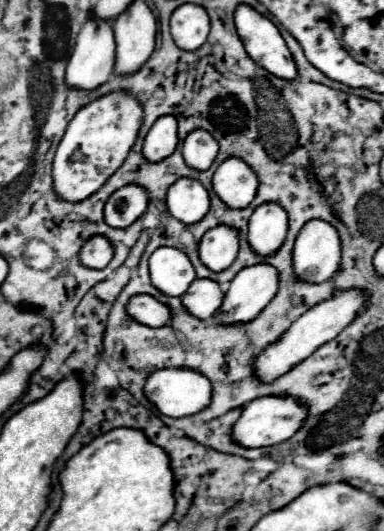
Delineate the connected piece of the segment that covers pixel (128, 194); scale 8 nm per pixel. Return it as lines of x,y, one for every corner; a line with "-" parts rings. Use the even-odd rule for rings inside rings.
127,184
109,196
105,204
105,222
113,228
127,228
145,212
147,204
147,190
137,184

